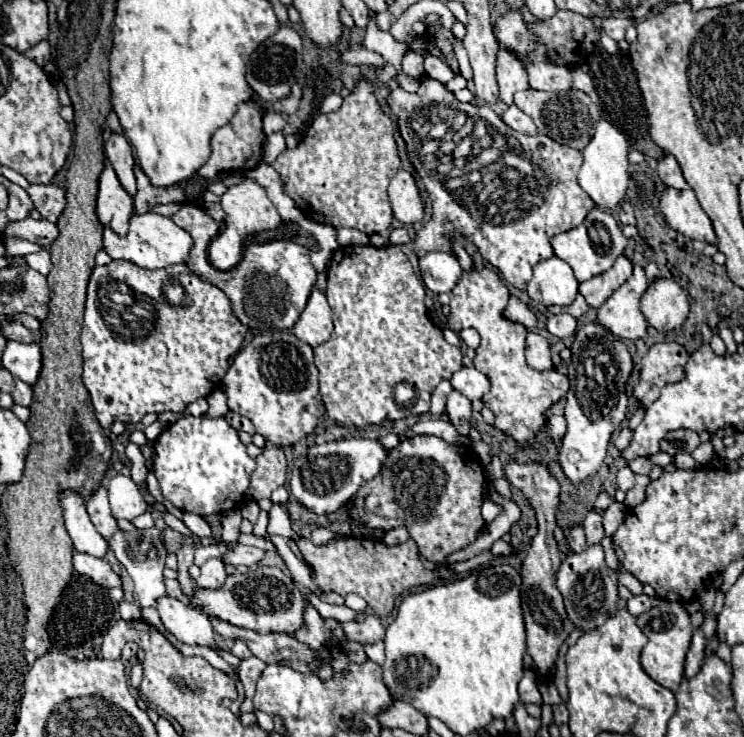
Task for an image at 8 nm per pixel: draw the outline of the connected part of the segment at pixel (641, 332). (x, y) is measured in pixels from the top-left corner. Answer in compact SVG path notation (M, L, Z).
M633 267L633 275L605 301L597 313L597 323L607 327L619 339L641 339L647 335L647 319L639 309L641 295L649 281L643 267Z

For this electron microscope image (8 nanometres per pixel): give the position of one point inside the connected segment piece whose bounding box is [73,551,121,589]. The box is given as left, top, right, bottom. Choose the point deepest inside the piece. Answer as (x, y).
(97, 569)

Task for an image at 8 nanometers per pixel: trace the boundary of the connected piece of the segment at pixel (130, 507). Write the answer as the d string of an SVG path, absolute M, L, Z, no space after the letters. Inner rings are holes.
M115 475L107 483L107 497L111 515L115 519L133 521L147 511L147 503L137 487L137 483L127 475Z

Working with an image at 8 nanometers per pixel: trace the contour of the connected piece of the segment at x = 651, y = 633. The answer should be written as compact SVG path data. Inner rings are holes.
M661 601L657 607L651 607L643 615L639 615L637 621L639 621L641 631L649 639L649 643L641 651L641 665L645 673L653 681L657 681L659 685L675 693L683 679L683 661L685 661L685 653L689 649L691 635L693 635L693 625L691 625L687 609L679 601Z

